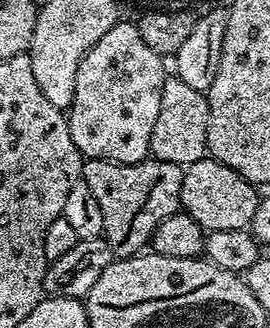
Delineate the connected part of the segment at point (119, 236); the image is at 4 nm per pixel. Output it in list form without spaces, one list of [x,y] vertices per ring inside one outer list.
[[[152,157],[142,163],[109,163],[106,159],[85,159],[81,169],[81,179],[91,185],[95,201],[103,213],[103,238],[111,245],[118,259],[130,259],[132,255],[144,252],[150,246],[157,226],[167,217],[178,214],[181,207],[181,182],[185,176],[182,164],[159,161]]]

